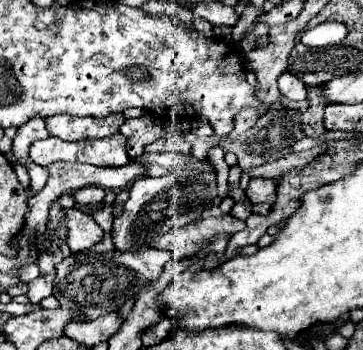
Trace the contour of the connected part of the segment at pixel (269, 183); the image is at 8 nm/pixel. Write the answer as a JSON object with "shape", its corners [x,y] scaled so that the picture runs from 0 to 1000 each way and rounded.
{"shape":[[[694,509],[689,514],[689,554],[678,554],[689,566],[694,583],[744,583],[755,589],[760,577],[760,543],[766,543],[766,526],[760,514],[733,514],[733,509]]]}

